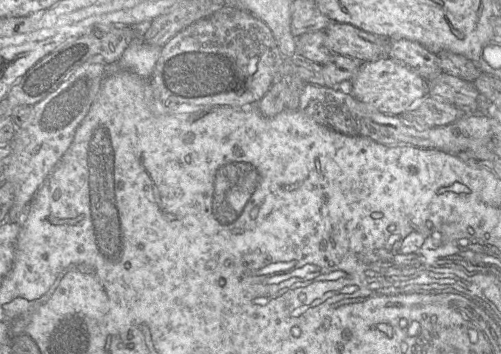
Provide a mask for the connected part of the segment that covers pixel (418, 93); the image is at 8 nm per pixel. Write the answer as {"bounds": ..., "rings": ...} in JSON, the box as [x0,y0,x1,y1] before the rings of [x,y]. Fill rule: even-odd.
{"bounds":[350,58,428,115],"rings":[[[390,58],[362,62],[351,80],[350,93],[359,101],[390,114],[401,115],[416,105],[423,97],[428,96],[428,81],[420,77],[406,65]]]}

